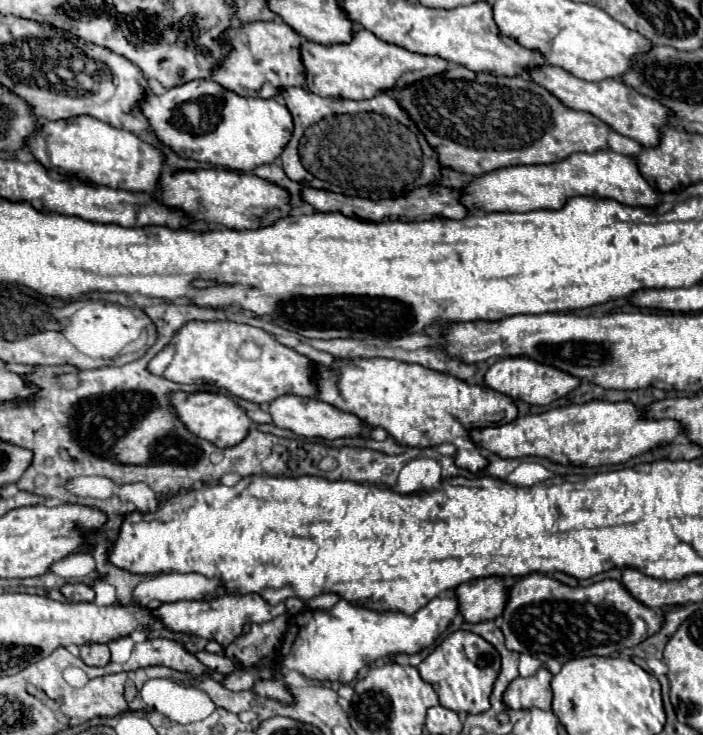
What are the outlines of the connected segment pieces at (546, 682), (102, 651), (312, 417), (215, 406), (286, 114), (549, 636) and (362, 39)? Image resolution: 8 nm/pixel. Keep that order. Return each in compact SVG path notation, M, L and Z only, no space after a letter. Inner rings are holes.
M542 667L532 677L518 677L510 683L504 693L504 701L512 709L544 709L548 711L552 705L552 673Z
M100 643L82 645L82 647L80 647L80 659L82 659L86 665L104 667L106 663L110 663L110 651L108 651L106 645L100 645Z
M282 395L276 397L270 405L266 405L266 411L272 415L272 423L282 429L290 429L296 435L302 437L322 437L322 439L338 439L338 437L356 437L356 435L366 435L364 431L368 429L356 415L344 413L328 403L322 403L318 399L306 399L298 395Z
M176 391L176 393L170 393L168 399L172 399L172 407L176 409L178 419L188 427L188 431L192 431L196 437L206 439L222 449L240 443L246 437L246 433L250 431L250 427L254 425L244 409L240 409L230 397L220 395L220 393L206 393L206 391L204 393L182 393L182 391Z
M204 79L170 87L162 95L148 95L140 103L140 111L144 111L154 137L176 155L242 173L250 173L264 163L274 163L292 135L292 115L280 99L242 97ZM184 103L196 103L200 113L196 121L186 117L182 111Z
M532 573L520 579L510 589L510 599L502 617L504 623L500 625L500 629L506 637L506 647L518 653L534 655L544 663L548 663L550 659L556 659L558 663L566 663L570 659L588 657L588 655L616 655L626 647L636 647L656 631L660 631L664 623L664 617L660 613L636 601L626 591L626 587L616 579L604 579L590 587L568 587L552 577L546 577L544 573Z
M354 29L350 43L318 45L308 39L300 43L300 61L304 63L304 87L320 97L370 99L384 89L400 89L418 79L446 71L446 61L440 57L412 53L400 45L386 43L366 29Z

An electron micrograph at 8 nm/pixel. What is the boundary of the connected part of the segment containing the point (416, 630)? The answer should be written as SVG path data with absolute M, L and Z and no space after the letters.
M454 595L436 597L428 605L424 605L422 609L418 609L414 615L404 615L400 611L372 611L372 609L366 609L366 607L352 605L352 603L344 601L344 599L340 599L328 611L312 611L310 609L306 613L300 613L300 615L292 617L292 621L288 625L288 631L286 631L282 649L280 649L280 655L278 655L278 675L276 675L276 679L272 679L272 681L258 681L254 685L254 691L258 695L262 695L262 697L272 697L272 699L290 703L292 697L284 689L284 679L282 679L282 675L286 675L288 671L298 671L304 677L314 679L314 681L352 683L356 679L358 671L366 663L374 663L376 659L380 659L384 655L398 655L398 653L412 655L412 653L418 653L418 651L430 647L436 641L436 637L442 631L446 631L446 627L452 623L452 619L456 615L458 615L458 603L456 603L456 597Z

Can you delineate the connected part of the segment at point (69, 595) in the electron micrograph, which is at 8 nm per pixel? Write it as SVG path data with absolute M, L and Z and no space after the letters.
M66 583L60 591L68 601L94 601L96 597L94 589L84 583Z

